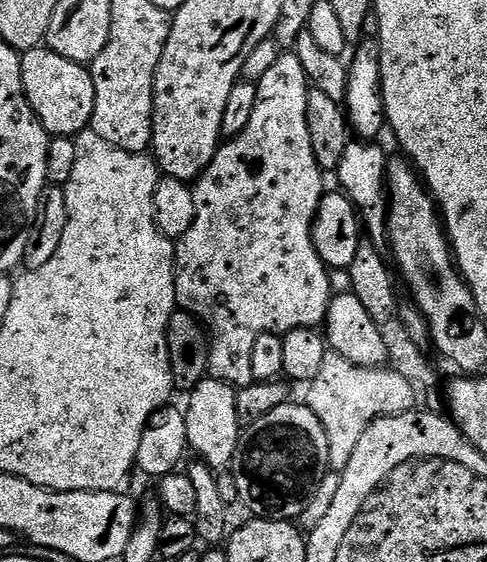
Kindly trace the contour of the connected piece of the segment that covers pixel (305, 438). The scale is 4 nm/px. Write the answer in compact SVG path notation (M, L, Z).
M285 403L274 407L274 411L270 411L256 423L245 428L241 432L238 451L230 466L234 483L238 483L240 501L256 519L295 522L306 511L323 477L330 471L330 447L326 443L326 431L322 431L322 423L318 423L318 415L314 415L314 411L310 411L307 404L292 404Z

